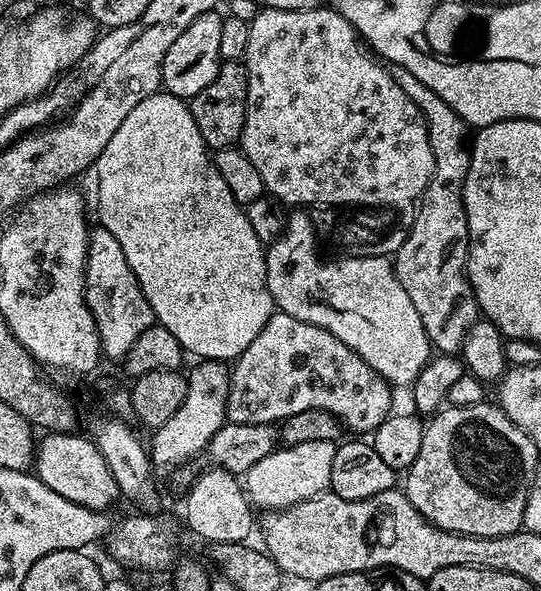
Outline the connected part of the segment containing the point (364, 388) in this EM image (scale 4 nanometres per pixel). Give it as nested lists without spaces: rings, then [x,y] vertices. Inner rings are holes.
[[[274,312],[270,320],[254,336],[254,341],[246,352],[231,363],[230,396],[226,400],[228,409],[227,421],[238,424],[273,424],[283,423],[285,418],[298,412],[306,412],[310,408],[322,408],[339,418],[345,427],[352,430],[375,431],[380,424],[393,413],[393,387],[358,352],[346,348],[338,336],[330,336],[326,328],[318,328],[314,324],[306,324],[306,320],[294,320],[294,316]]]

